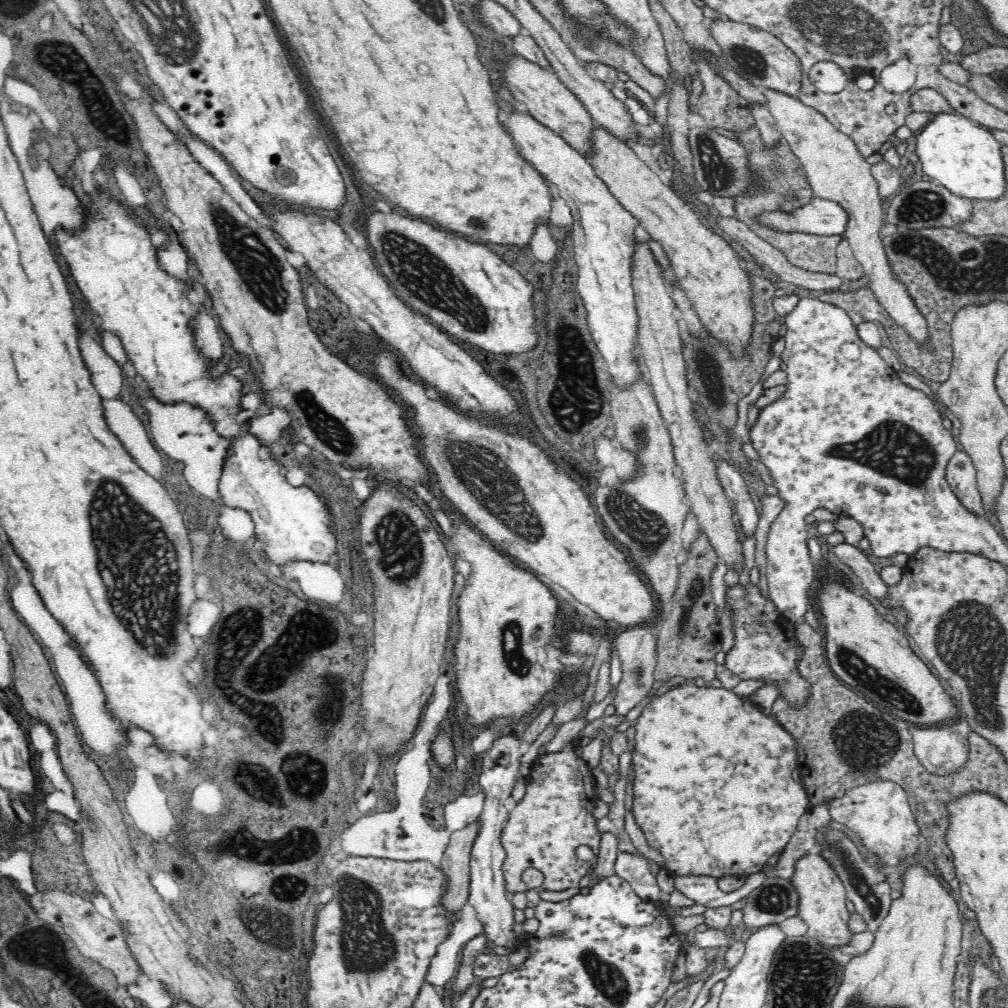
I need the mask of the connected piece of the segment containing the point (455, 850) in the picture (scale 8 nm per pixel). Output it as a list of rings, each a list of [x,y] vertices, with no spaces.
[[[480,819],[473,820],[462,830],[451,832],[448,846],[441,858],[441,868],[449,876],[449,894],[445,906],[451,912],[460,913],[469,900],[471,860],[474,842],[480,834]]]

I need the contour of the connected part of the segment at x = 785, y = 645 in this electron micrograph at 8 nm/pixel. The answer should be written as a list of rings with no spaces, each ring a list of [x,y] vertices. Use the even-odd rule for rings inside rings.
[[[739,583],[726,587],[726,602],[730,604],[734,612],[734,646],[726,653],[725,664],[728,669],[738,674],[742,680],[763,680],[764,684],[770,681],[776,681],[782,685],[782,692],[792,705],[801,707],[805,703],[805,698],[809,695],[809,684],[799,677],[797,671],[796,660],[797,648],[799,647],[798,639],[796,639],[795,625],[788,626],[788,619],[781,615],[775,604],[771,602],[770,597],[765,598],[760,593],[758,585],[748,584],[748,588],[741,588]]]

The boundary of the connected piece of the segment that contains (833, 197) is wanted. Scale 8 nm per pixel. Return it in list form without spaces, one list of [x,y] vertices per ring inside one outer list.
[[[764,89],[764,95],[768,99],[767,106],[776,119],[778,129],[791,146],[792,152],[799,158],[808,186],[814,192],[813,196],[838,203],[847,215],[842,238],[849,242],[854,258],[862,265],[868,278],[868,285],[876,293],[878,303],[909,336],[918,341],[925,341],[927,339],[925,318],[915,308],[903,284],[899,284],[899,280],[894,277],[887,264],[880,238],[883,224],[879,185],[871,173],[871,164],[860,154],[856,141],[840,132],[817,110],[802,104],[798,97],[792,98],[768,89]]]

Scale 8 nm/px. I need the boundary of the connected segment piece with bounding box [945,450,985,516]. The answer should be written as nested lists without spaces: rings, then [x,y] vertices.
[[[956,450],[954,456],[949,458],[945,473],[958,499],[975,514],[985,516],[977,489],[977,472],[970,456],[962,450]]]

